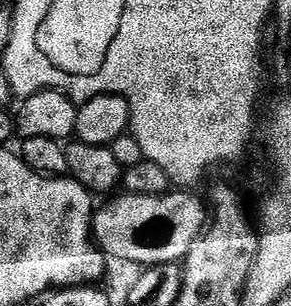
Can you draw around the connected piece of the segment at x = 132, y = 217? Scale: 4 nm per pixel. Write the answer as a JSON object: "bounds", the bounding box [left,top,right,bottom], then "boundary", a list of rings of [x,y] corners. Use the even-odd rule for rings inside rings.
{"bounds":[93,191,207,267],"boundary":[[[170,191],[162,197],[139,195],[138,193],[125,193],[114,196],[105,206],[98,208],[93,214],[93,239],[97,248],[105,254],[106,258],[117,261],[126,261],[136,267],[150,265],[171,265],[184,262],[186,255],[191,251],[201,234],[207,228],[207,205],[204,200],[192,197],[189,191]]]}

